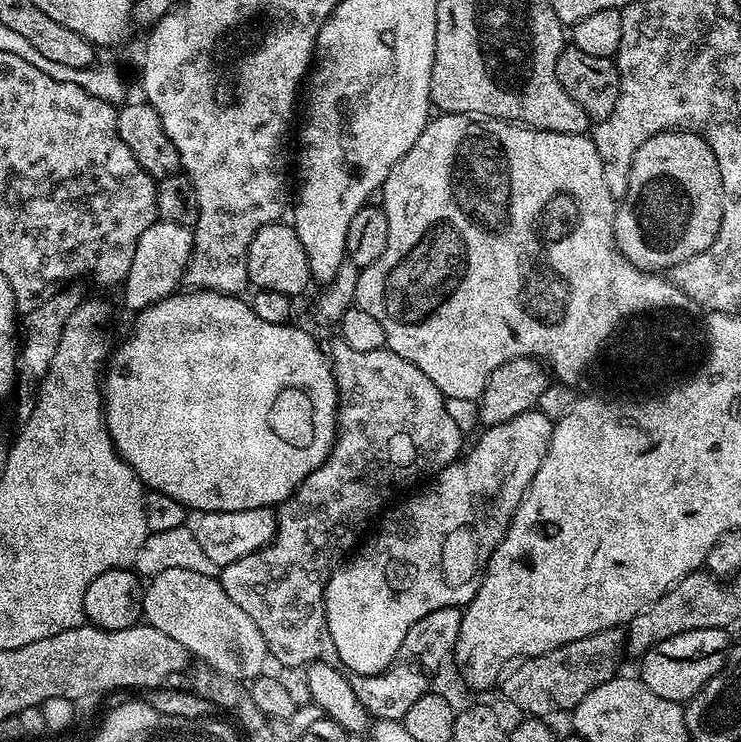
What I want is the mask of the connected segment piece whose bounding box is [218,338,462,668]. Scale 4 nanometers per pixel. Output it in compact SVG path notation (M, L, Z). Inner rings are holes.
M339 338L333 340L333 344L327 345L326 348L328 359L332 362L332 373L336 375L336 394L338 397L336 443L332 445L332 452L324 459L322 466L315 468L298 485L296 491L283 504L279 505L276 518L276 537L272 539L272 543L267 544L265 548L259 548L257 552L250 554L246 558L238 558L238 562L230 562L226 567L221 568L218 577L222 590L226 590L226 594L230 594L232 601L254 621L254 626L258 626L258 630L262 630L262 638L266 642L271 659L273 661L277 660L280 666L284 668L304 668L309 664L319 663L340 664L338 654L334 650L334 642L330 638L330 630L328 629L326 614L324 613L324 591L328 585L328 579L340 567L345 557L353 551L352 543L363 534L364 527L379 514L380 507L399 488L404 488L407 484L414 483L416 476L435 477L436 473L457 459L462 452L462 447L460 448L459 422L448 413L447 406L449 407L449 405L446 403L444 395L438 390L438 386L434 386L434 382L430 382L430 378L426 378L426 374L422 374L422 370L418 370L418 366L406 362L406 358L398 358L398 354L391 352L387 346L378 350L366 350L363 352L362 350L350 350L350 346L346 346L346 342Z

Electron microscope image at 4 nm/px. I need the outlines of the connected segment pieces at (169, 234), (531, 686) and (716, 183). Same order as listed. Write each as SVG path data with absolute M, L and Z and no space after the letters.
M157 219L155 224L142 230L142 238L138 238L138 246L134 250L134 262L130 262L130 274L122 285L124 304L132 311L132 314L138 314L143 308L157 304L159 300L165 300L167 296L173 295L181 287L191 253L192 228L187 223Z
M606 628L603 632L558 646L543 656L521 659L503 677L502 688L504 684L505 694L529 717L548 718L551 712L568 714L586 698L586 694L590 694L590 690L602 686L602 682L613 679L621 671L623 656L626 656L625 633L620 628Z
M659 132L642 142L634 154L626 194L614 218L616 248L635 268L660 274L705 252L716 241L723 213L724 187L714 150L697 132Z

